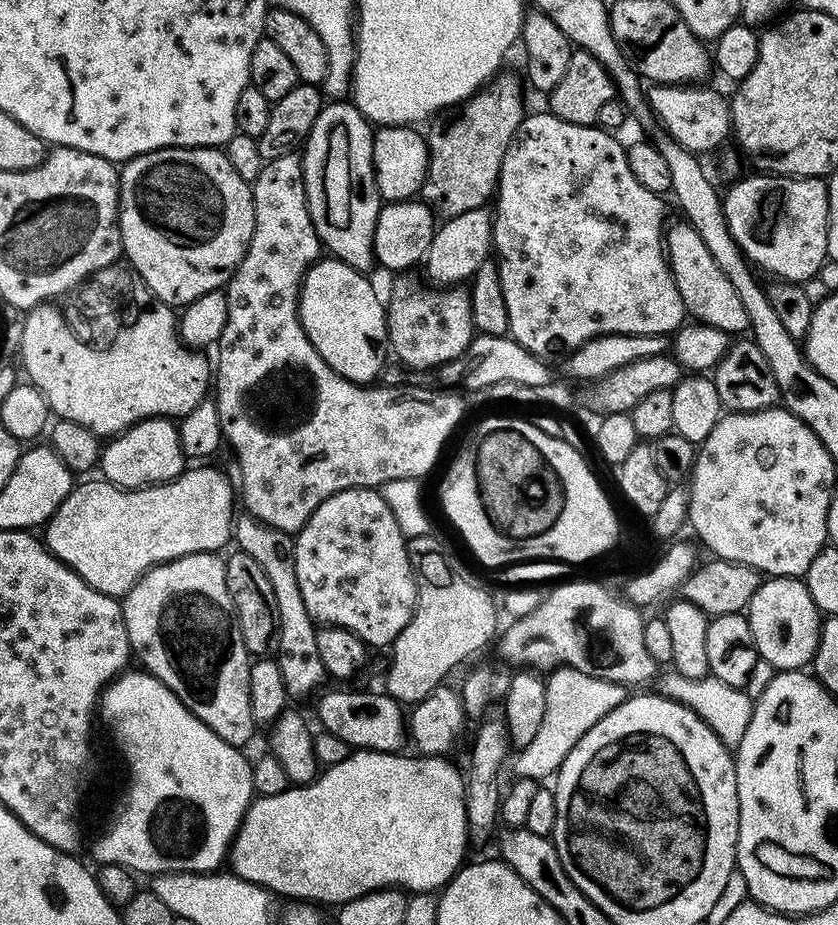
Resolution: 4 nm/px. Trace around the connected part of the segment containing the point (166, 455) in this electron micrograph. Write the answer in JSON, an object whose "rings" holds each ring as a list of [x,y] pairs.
{"rings":[[[166,416],[139,420],[103,445],[98,468],[104,471],[101,472],[103,479],[117,484],[119,488],[146,488],[149,484],[164,484],[186,468],[186,457],[180,445],[180,429]]]}

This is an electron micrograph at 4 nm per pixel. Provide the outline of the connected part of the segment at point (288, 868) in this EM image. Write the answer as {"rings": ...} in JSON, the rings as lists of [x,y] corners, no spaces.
{"rings":[[[352,750],[338,766],[324,768],[310,784],[288,786],[273,796],[257,795],[232,839],[231,871],[262,885],[277,897],[289,896],[287,899],[292,902],[315,902],[320,906],[349,904],[354,898],[380,888],[398,888],[409,893],[443,889],[466,860],[466,780],[461,769],[459,772],[444,756],[404,755]]]}

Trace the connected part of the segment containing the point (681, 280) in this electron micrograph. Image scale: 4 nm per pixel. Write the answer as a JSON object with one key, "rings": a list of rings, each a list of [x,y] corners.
{"rings":[[[679,222],[667,229],[666,255],[668,269],[672,272],[674,282],[678,286],[678,294],[684,303],[684,311],[693,321],[709,324],[729,334],[744,334],[749,331],[747,312],[734,286],[730,286],[730,278],[718,270],[718,262],[710,258],[710,250],[706,250],[706,242],[698,238],[698,230],[688,223]]]}

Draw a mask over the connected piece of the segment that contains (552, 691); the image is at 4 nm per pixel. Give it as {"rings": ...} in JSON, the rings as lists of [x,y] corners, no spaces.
{"rings":[[[561,666],[551,671],[552,676],[546,680],[544,684],[544,705],[546,706],[546,714],[542,714],[542,726],[538,726],[538,734],[534,734],[534,739],[530,741],[525,748],[519,749],[511,757],[510,768],[512,764],[512,776],[516,778],[530,778],[537,782],[544,782],[547,778],[555,777],[560,771],[562,762],[566,758],[566,754],[570,754],[570,750],[576,745],[586,734],[586,730],[593,728],[598,722],[602,722],[602,718],[606,718],[606,714],[610,714],[610,710],[614,710],[621,704],[623,700],[627,700],[630,692],[627,687],[618,682],[610,682],[603,680],[597,676],[586,674],[577,668]]]}

